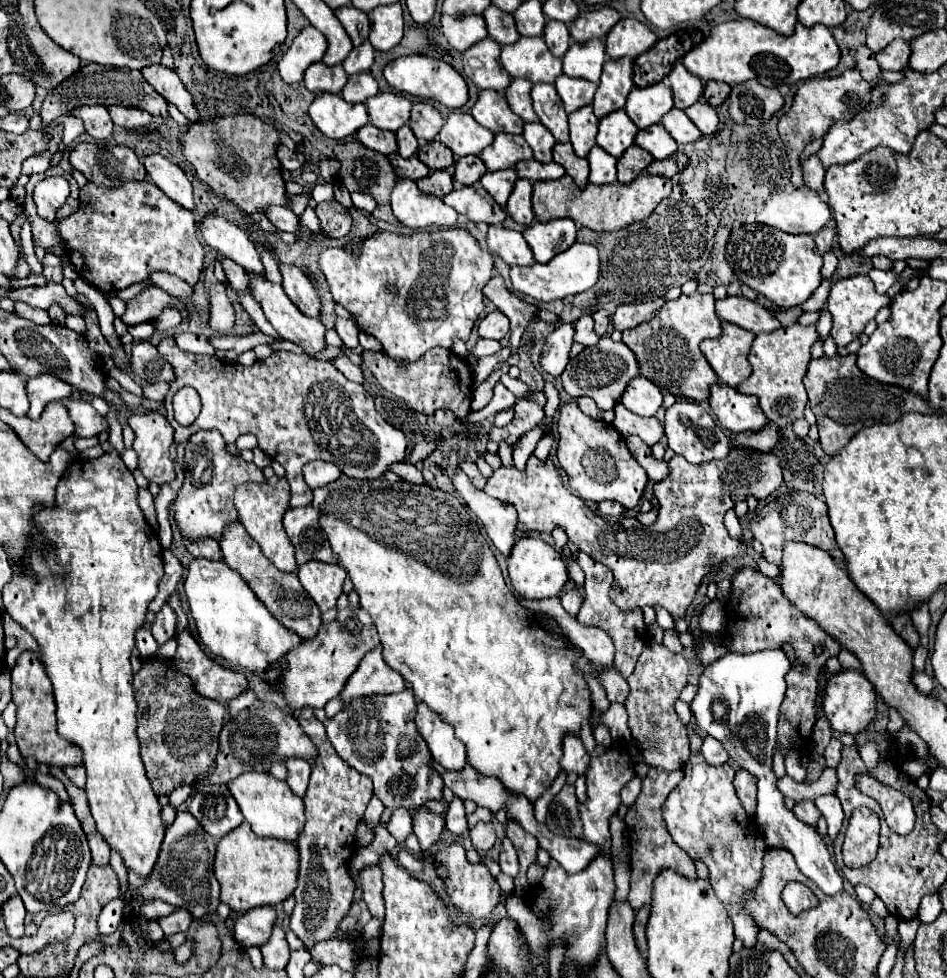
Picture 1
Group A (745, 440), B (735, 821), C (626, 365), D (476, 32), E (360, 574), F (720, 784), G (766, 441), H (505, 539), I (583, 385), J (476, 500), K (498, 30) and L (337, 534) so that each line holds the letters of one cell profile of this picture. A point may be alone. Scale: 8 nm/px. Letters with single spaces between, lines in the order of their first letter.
A G
B F
C I
D
E L
H J
K

